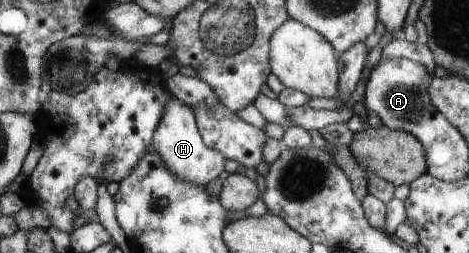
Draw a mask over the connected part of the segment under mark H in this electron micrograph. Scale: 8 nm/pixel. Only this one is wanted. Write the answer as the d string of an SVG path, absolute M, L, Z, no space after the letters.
M177 99L166 104L161 124L158 124L151 144L154 150L161 155L162 162L170 168L172 174L178 174L178 178L190 184L196 184L196 186L206 186L210 180L222 174L224 164L226 164L225 155L205 142L200 127L197 125L193 108Z

